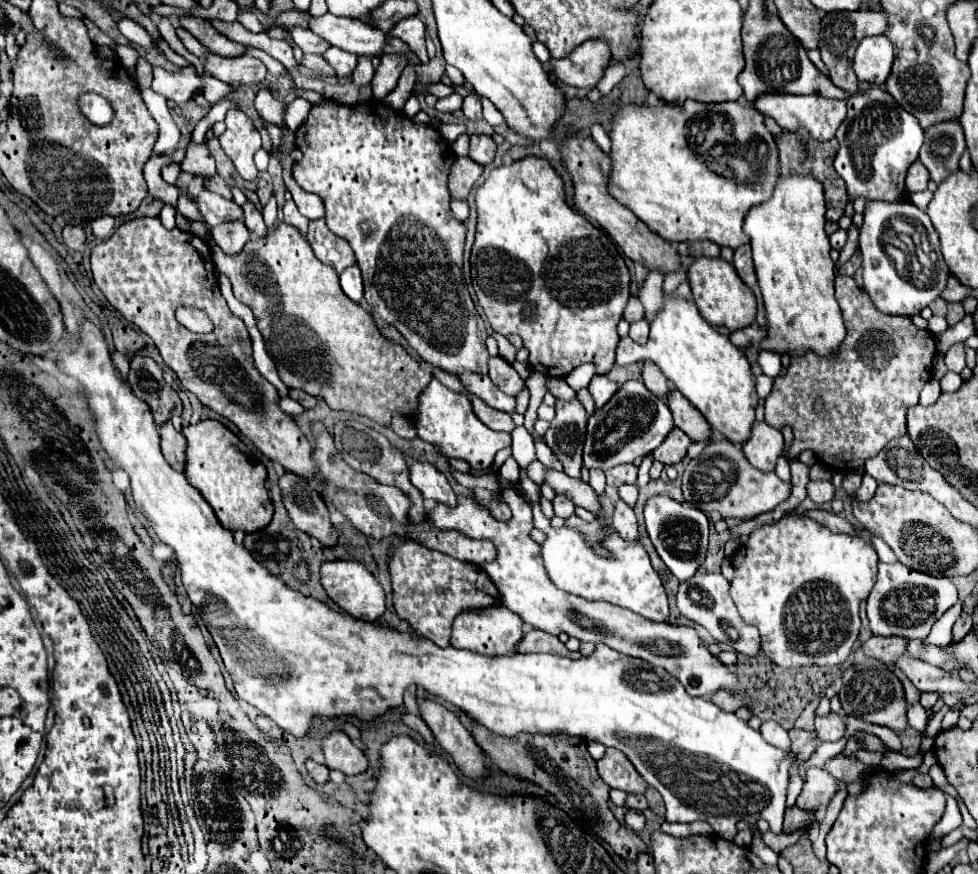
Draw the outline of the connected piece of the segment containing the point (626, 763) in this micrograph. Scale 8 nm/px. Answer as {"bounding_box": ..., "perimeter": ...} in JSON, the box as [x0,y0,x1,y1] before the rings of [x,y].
{"bounding_box":[596,748,646,794],"perimeter":[[[606,748],[604,756],[596,762],[600,778],[610,786],[624,790],[628,794],[644,794],[646,782],[644,778],[632,768],[632,762],[616,748]]]}

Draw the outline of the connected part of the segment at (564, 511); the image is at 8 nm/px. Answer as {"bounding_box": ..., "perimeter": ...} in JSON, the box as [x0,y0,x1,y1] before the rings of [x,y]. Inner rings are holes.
{"bounding_box":[552,494,574,520],"perimeter":[[[556,494],[554,500],[552,500],[552,506],[554,506],[554,514],[560,516],[560,518],[564,518],[564,520],[574,514],[574,504],[572,504],[572,500],[568,500],[566,496]]]}

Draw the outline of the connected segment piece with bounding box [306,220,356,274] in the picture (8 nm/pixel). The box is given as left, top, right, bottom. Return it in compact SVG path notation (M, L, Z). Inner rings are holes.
M324 220L310 222L310 230L306 234L306 240L310 242L316 258L320 258L320 262L332 266L338 274L344 268L356 264L350 244L344 238L338 238L336 234L332 234ZM318 234L320 234L320 238L318 238Z

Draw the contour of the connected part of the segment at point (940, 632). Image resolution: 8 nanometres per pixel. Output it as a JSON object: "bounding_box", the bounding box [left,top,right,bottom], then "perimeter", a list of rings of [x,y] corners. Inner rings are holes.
{"bounding_box":[924,602,962,646],"perimeter":[[[958,602],[952,610],[948,610],[932,628],[930,636],[924,640],[924,644],[936,644],[936,646],[948,646],[952,642],[952,626],[956,622],[956,618],[960,616],[962,610],[962,602]]]}

